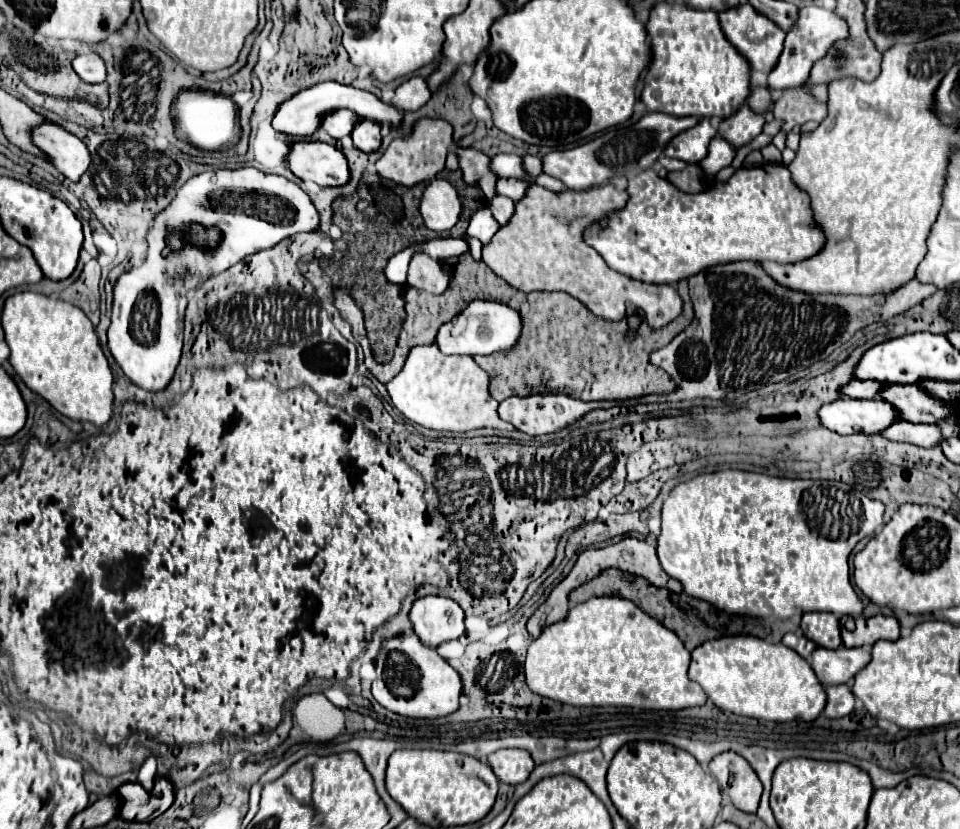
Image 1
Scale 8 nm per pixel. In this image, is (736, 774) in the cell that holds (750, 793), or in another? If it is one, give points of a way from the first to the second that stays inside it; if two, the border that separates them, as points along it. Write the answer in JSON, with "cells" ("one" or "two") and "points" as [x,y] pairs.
{"cells":"one","points":[[742,785]]}

